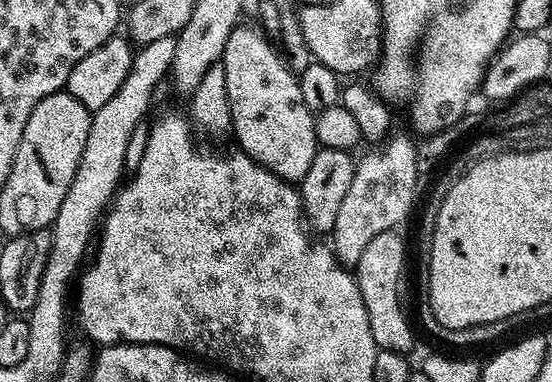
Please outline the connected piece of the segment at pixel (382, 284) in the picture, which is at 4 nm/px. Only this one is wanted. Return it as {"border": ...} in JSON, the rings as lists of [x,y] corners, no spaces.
{"border":[[[397,230],[385,231],[365,247],[356,268],[356,278],[360,297],[364,297],[364,309],[368,309],[368,325],[372,329],[374,344],[383,351],[410,353],[414,347],[414,331],[406,320],[406,311],[402,308],[402,295],[398,292],[402,287],[402,270],[406,267],[406,243],[398,234]]]}

